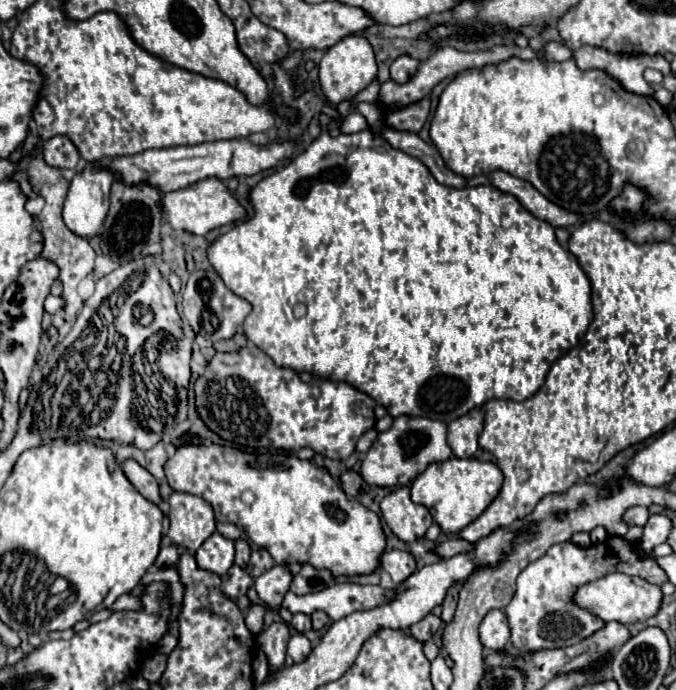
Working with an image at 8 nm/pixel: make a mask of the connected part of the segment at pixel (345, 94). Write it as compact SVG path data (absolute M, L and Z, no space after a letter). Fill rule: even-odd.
M347 34L341 38L335 46L331 46L319 64L319 82L325 98L331 104L339 104L341 100L353 98L359 90L363 90L373 78L377 76L377 62L375 62L375 52L373 46L365 36L355 36Z

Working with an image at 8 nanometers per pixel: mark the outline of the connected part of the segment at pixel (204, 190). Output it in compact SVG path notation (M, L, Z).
M199 180L193 186L187 186L183 190L163 194L161 212L165 214L173 230L185 230L197 236L203 236L213 228L235 222L245 216L245 210L239 206L239 202L233 198L233 194L227 190L227 186L221 180Z

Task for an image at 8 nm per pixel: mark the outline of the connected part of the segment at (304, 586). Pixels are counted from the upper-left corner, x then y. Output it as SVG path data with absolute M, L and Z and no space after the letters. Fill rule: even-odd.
M303 564L301 572L293 578L291 592L295 594L313 594L321 592L325 588L331 588L337 582L337 578L331 574L331 570L319 570L311 564Z

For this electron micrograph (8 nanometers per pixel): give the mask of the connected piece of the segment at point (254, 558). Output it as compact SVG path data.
M259 548L259 550L253 550L253 552L251 552L251 558L249 558L249 564L247 564L245 570L247 570L253 578L257 578L257 576L261 576L263 572L267 572L273 564L275 564L275 562L273 562L271 554L269 554L265 548Z

